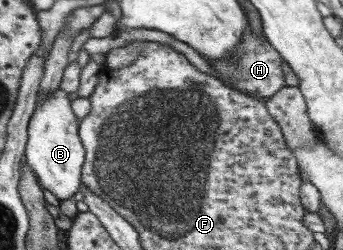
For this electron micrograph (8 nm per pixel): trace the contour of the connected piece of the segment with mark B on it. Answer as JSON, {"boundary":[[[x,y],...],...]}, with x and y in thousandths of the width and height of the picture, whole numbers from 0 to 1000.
{"boundary":[[[169,352],[125,388],[102,428],[90,476],[87,564],[76,636],[128,756],[149,764],[172,804],[204,796],[233,756],[233,692],[242,692],[251,592],[227,548],[227,476],[204,428],[210,388]]]}

